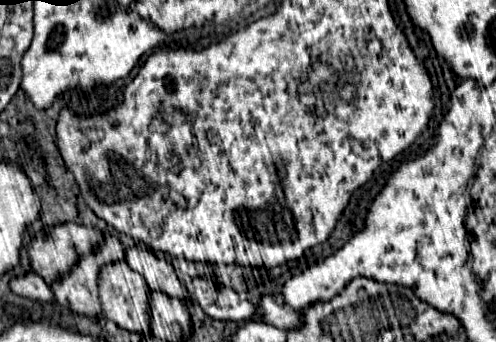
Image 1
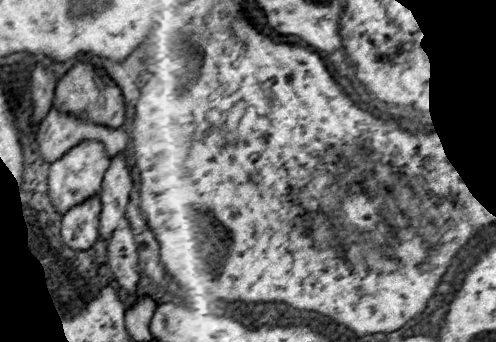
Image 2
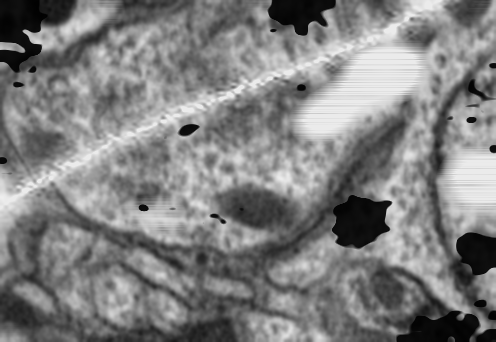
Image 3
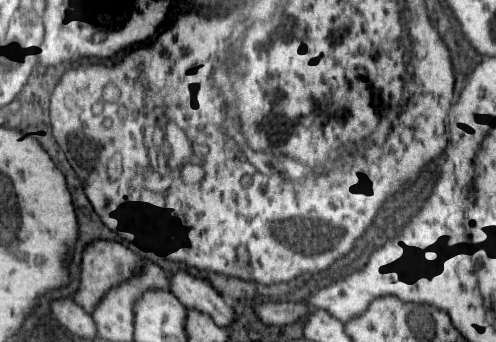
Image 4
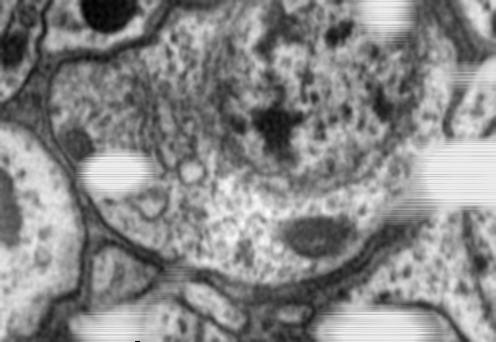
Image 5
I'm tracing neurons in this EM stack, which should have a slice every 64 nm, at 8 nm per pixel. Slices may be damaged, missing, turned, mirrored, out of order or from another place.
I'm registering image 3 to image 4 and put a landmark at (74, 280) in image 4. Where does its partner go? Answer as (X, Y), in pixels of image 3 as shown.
(43, 267)

